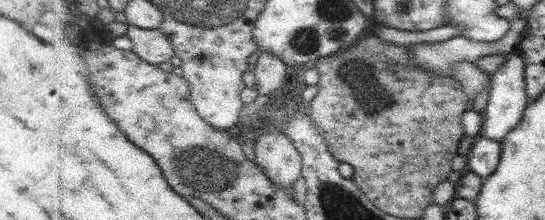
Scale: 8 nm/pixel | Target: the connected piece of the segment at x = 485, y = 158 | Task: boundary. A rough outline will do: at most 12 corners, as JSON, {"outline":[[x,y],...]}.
{"outline":[[483,136],[475,140],[467,170],[486,180],[499,165],[501,142]]}

